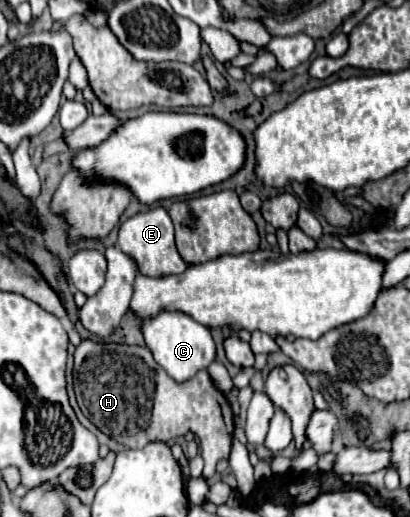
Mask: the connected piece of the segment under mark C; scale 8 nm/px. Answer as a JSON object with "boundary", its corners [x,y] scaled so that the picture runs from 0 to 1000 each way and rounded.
{"boundary":[[[393,602],[383,613],[349,621],[344,629],[354,663],[368,675],[378,698],[422,729],[432,741],[451,741],[480,725],[480,718],[505,714],[524,694],[524,663],[515,636],[480,625],[471,613],[437,602]]]}

